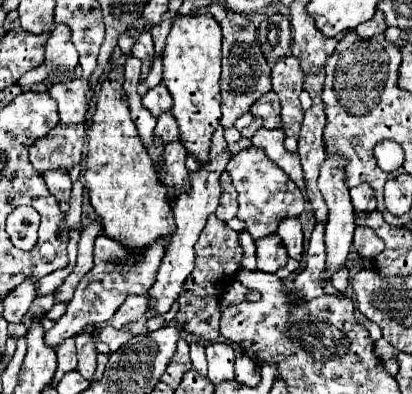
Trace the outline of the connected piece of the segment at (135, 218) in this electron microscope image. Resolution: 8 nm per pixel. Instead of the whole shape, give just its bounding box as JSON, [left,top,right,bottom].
[83,66,175,250]

